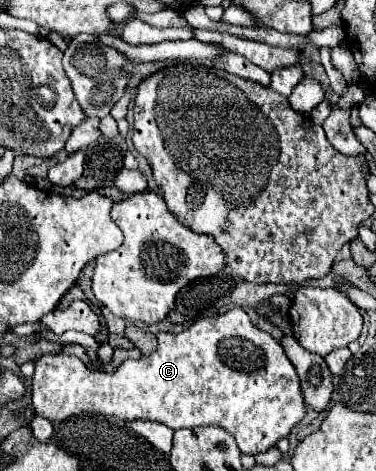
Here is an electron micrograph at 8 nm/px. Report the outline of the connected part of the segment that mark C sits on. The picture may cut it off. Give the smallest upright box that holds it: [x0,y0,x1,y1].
[32,308,304,454]

